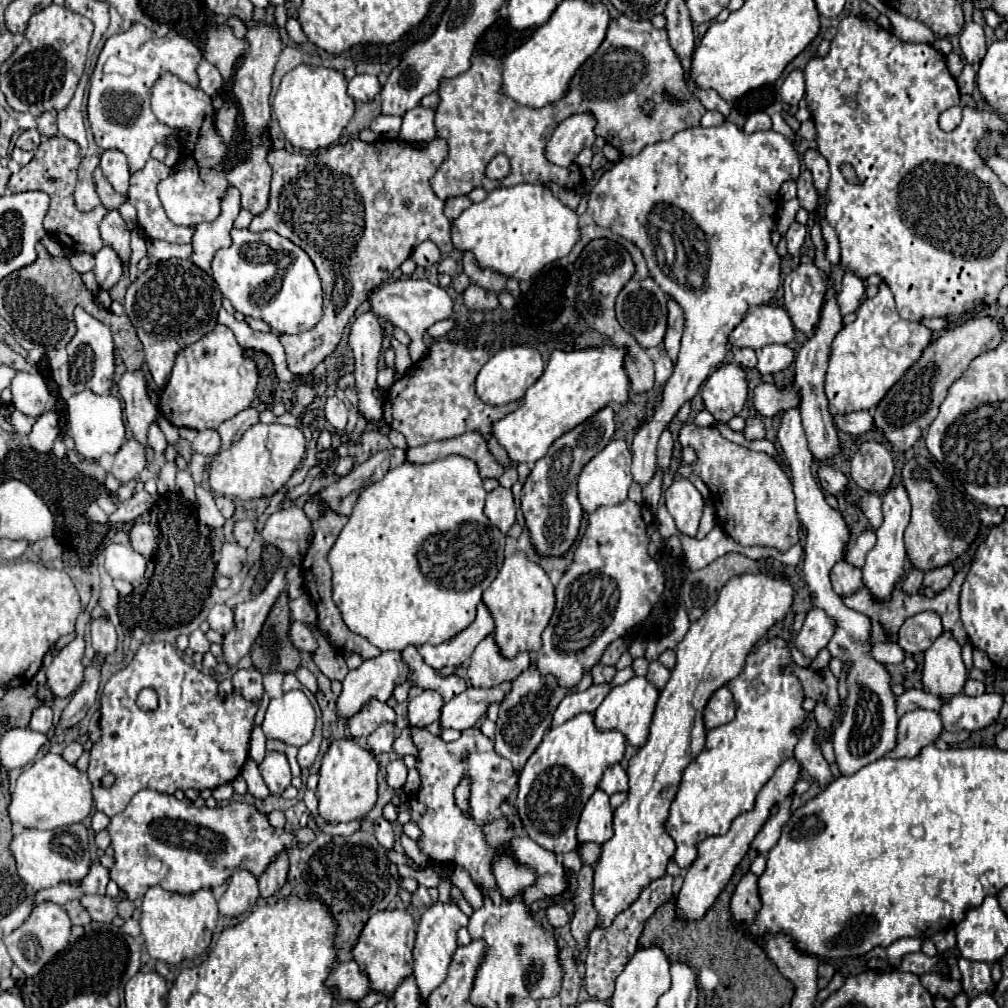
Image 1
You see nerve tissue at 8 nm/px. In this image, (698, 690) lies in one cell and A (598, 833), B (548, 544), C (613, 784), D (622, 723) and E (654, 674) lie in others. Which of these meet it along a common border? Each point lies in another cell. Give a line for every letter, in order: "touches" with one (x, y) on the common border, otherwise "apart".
A: touches (612, 828)
B: apart
C: touches (628, 780)
D: touches (651, 721)
E: touches (667, 682)

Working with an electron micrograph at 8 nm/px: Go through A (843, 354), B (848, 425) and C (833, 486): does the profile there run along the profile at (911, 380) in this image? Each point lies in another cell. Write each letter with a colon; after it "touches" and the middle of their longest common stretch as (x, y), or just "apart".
A: touches (904, 372)
B: touches (873, 420)
C: apart

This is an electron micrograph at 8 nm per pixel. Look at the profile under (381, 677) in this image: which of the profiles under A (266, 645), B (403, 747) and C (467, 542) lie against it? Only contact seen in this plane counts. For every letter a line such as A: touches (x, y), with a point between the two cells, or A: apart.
A: apart
B: apart
C: touches (391, 649)

